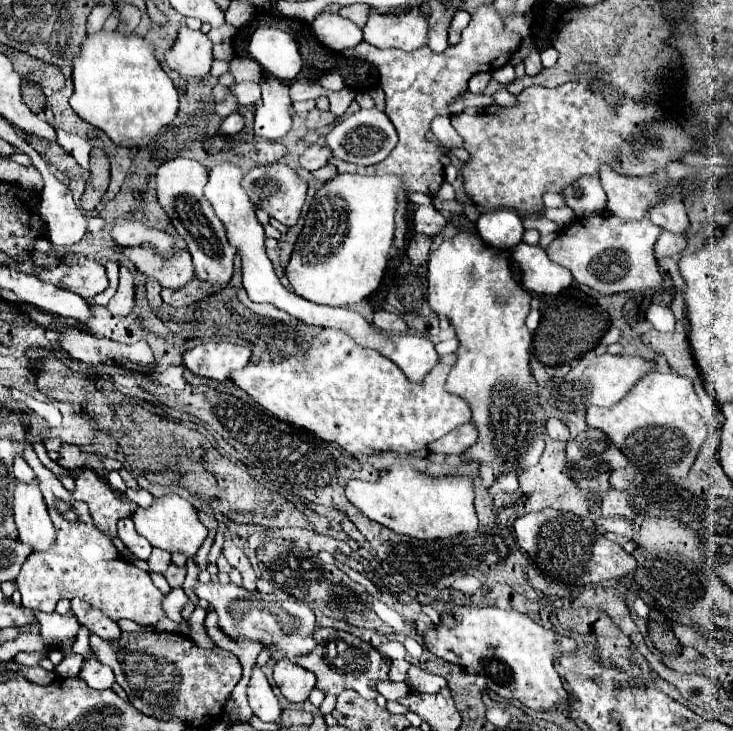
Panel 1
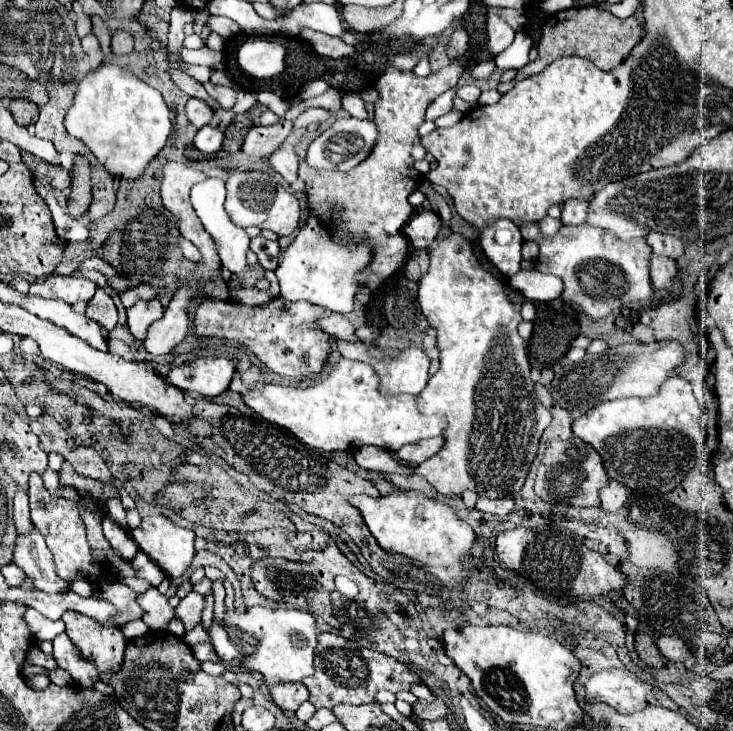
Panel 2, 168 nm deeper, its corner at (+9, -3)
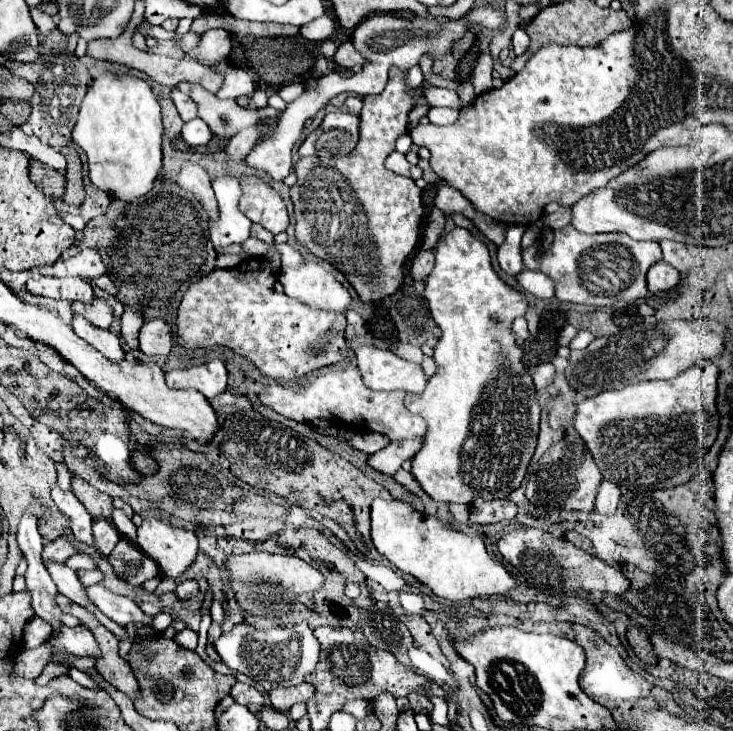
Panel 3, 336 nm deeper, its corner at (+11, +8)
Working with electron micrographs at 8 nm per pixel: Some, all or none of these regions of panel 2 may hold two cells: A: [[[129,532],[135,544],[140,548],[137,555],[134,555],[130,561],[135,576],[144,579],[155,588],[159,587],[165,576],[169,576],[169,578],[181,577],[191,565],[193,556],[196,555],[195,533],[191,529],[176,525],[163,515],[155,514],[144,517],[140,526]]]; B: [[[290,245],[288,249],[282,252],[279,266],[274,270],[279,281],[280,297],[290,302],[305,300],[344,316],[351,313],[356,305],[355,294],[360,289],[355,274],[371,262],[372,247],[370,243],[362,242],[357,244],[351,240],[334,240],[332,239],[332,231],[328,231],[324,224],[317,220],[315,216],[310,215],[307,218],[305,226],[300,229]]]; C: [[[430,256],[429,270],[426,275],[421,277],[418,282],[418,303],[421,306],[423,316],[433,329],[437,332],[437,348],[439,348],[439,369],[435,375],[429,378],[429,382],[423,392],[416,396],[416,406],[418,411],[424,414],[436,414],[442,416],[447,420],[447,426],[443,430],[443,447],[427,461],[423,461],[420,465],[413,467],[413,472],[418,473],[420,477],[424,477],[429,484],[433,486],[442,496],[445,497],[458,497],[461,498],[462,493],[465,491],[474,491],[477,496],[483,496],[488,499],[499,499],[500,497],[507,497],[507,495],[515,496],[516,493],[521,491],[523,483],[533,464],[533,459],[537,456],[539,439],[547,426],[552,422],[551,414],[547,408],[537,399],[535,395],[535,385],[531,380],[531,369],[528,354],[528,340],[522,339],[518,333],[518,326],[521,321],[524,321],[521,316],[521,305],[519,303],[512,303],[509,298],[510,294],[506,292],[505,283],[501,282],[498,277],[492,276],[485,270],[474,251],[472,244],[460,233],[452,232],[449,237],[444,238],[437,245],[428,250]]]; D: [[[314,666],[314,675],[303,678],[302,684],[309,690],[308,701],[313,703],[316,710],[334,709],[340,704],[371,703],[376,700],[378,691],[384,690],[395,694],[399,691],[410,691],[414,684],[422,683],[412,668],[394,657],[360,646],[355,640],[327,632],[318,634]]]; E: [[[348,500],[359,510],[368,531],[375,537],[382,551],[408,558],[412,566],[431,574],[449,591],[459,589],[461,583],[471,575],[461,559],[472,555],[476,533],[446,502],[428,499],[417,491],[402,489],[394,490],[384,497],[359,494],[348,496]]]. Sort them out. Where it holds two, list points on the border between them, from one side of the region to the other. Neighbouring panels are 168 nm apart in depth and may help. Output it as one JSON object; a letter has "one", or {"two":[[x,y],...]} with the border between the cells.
{"A":{"two":[[140,551],[153,562],[166,575]]},"B":"one","C":"one","D":"one","E":"one"}

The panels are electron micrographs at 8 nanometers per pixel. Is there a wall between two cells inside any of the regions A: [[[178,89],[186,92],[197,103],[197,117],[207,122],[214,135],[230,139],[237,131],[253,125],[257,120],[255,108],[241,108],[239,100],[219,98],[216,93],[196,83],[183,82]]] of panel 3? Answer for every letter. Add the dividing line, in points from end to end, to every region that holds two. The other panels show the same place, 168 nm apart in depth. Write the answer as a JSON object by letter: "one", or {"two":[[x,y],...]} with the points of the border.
{"A":"one"}

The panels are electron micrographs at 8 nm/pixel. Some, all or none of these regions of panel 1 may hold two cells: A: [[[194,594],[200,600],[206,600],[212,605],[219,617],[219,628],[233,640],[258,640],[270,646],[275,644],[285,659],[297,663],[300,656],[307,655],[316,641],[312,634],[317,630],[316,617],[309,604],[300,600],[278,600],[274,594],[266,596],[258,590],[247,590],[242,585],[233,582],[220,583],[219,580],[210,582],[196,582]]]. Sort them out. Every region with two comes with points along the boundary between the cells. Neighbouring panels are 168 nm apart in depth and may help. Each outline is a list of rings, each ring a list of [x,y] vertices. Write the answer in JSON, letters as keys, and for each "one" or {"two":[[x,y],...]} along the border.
{"A":"one"}

